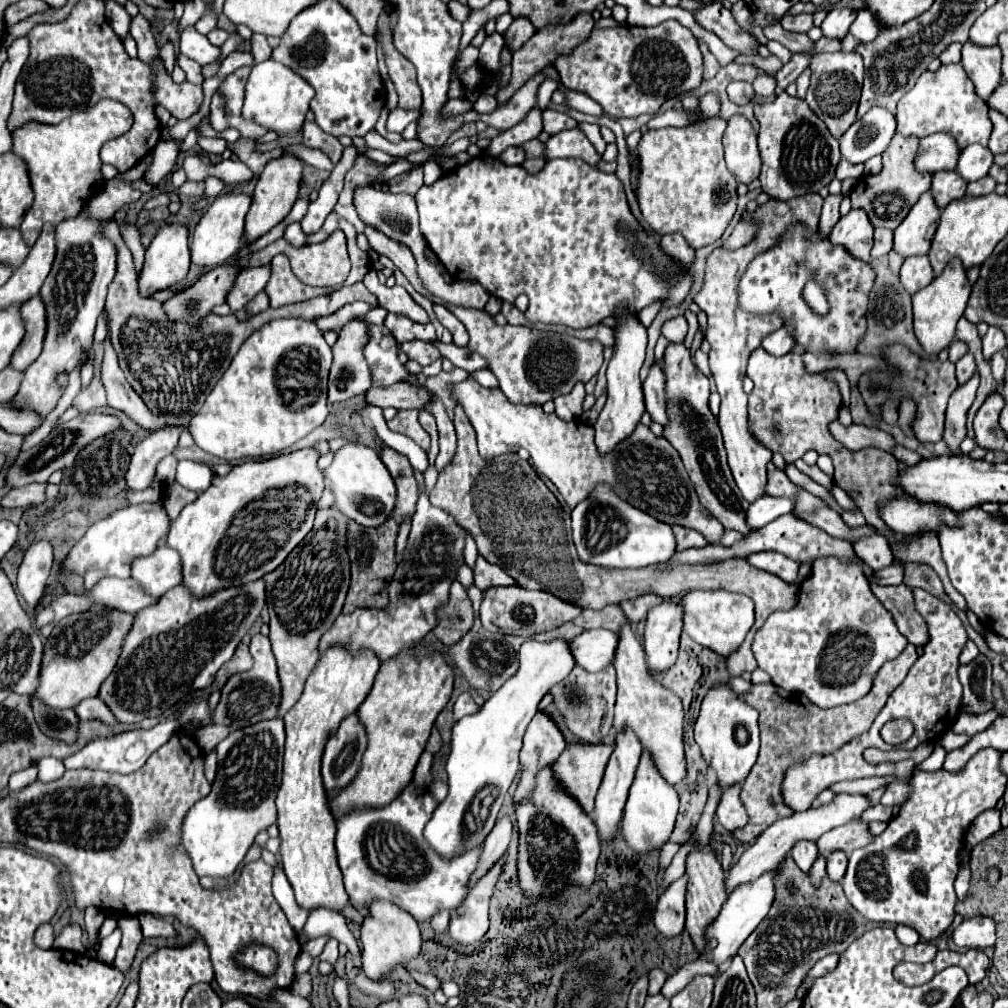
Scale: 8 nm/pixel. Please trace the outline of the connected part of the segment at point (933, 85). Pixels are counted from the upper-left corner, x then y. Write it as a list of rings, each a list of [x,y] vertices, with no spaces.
[[[960,64],[940,66],[936,72],[926,70],[918,78],[916,86],[898,102],[896,120],[898,120],[896,132],[900,132],[902,136],[924,138],[934,132],[946,132],[958,142],[960,148],[974,142],[988,146],[988,140],[992,134],[988,106],[976,96],[974,84],[970,82],[970,78],[966,76]]]

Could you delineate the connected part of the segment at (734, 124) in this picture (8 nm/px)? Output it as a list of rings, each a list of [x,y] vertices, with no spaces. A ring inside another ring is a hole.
[[[736,114],[728,120],[726,128],[726,164],[728,170],[742,182],[750,184],[760,174],[760,152],[752,124]]]

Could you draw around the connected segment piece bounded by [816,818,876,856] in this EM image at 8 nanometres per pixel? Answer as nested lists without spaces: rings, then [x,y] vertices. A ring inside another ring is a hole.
[[[854,818],[854,822],[848,822],[846,826],[836,826],[834,830],[822,834],[822,838],[818,838],[818,852],[820,854],[828,854],[832,850],[844,850],[846,854],[850,854],[856,848],[868,846],[876,836],[870,832],[868,822],[862,822],[860,818]]]

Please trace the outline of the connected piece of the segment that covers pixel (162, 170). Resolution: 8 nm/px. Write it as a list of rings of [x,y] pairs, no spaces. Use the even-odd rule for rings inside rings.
[[[160,140],[154,148],[154,162],[146,172],[146,180],[150,184],[160,184],[160,180],[172,172],[182,142],[180,140]]]

